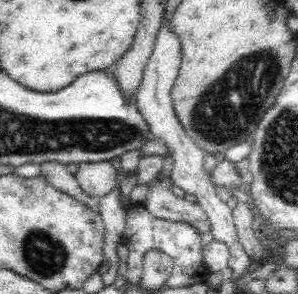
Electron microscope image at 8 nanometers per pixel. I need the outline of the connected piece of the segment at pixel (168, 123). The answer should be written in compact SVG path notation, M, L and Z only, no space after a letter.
M163 22L159 29L158 38L154 45L152 56L146 69L144 79L138 88L137 109L148 124L148 132L154 135L154 139L160 141L162 153L172 160L172 170L168 179L171 184L178 186L184 193L197 197L196 203L201 206L211 223L213 239L228 246L230 271L239 277L252 271L255 265L249 255L243 250L243 245L237 234L237 227L233 220L232 208L229 203L224 203L218 196L209 178L210 173L203 166L205 151L197 143L188 137L182 124L176 118L176 113L171 99L171 89L175 85L181 65L181 50L179 39L174 36L170 23Z

